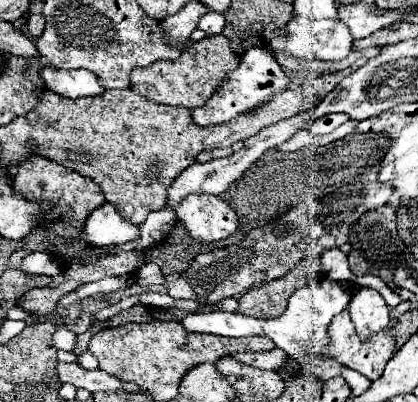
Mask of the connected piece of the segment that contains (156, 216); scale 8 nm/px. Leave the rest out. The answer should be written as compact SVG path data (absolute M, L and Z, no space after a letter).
M163 207L159 211L151 211L147 221L139 225L139 239L123 243L121 251L145 251L151 249L155 243L159 243L177 223L175 211L169 207Z

